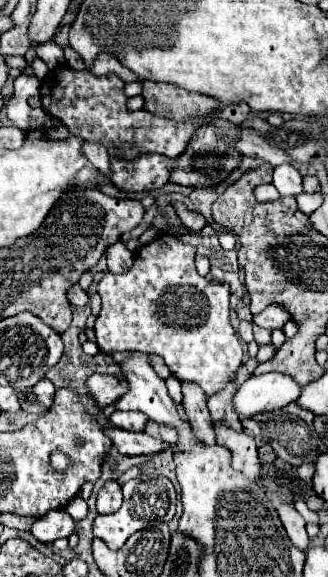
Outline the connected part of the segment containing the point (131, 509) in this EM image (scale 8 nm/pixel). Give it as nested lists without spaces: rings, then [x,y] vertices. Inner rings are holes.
[[[142,473],[136,479],[130,479],[122,485],[124,491],[124,503],[116,513],[110,515],[98,515],[94,519],[94,537],[104,541],[110,549],[120,549],[126,539],[136,533],[138,529],[148,529],[150,525],[160,525],[168,523],[174,517],[174,507],[176,507],[176,491],[170,479],[166,477],[150,477]]]

